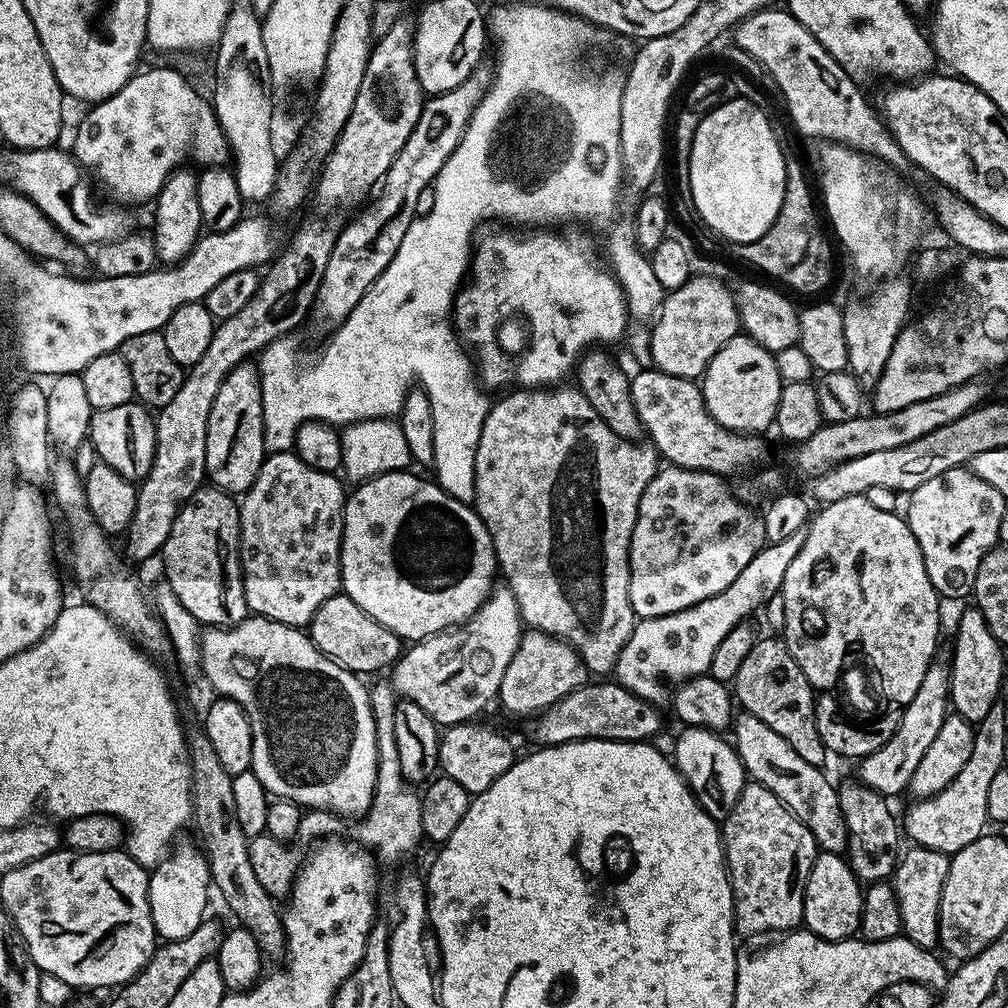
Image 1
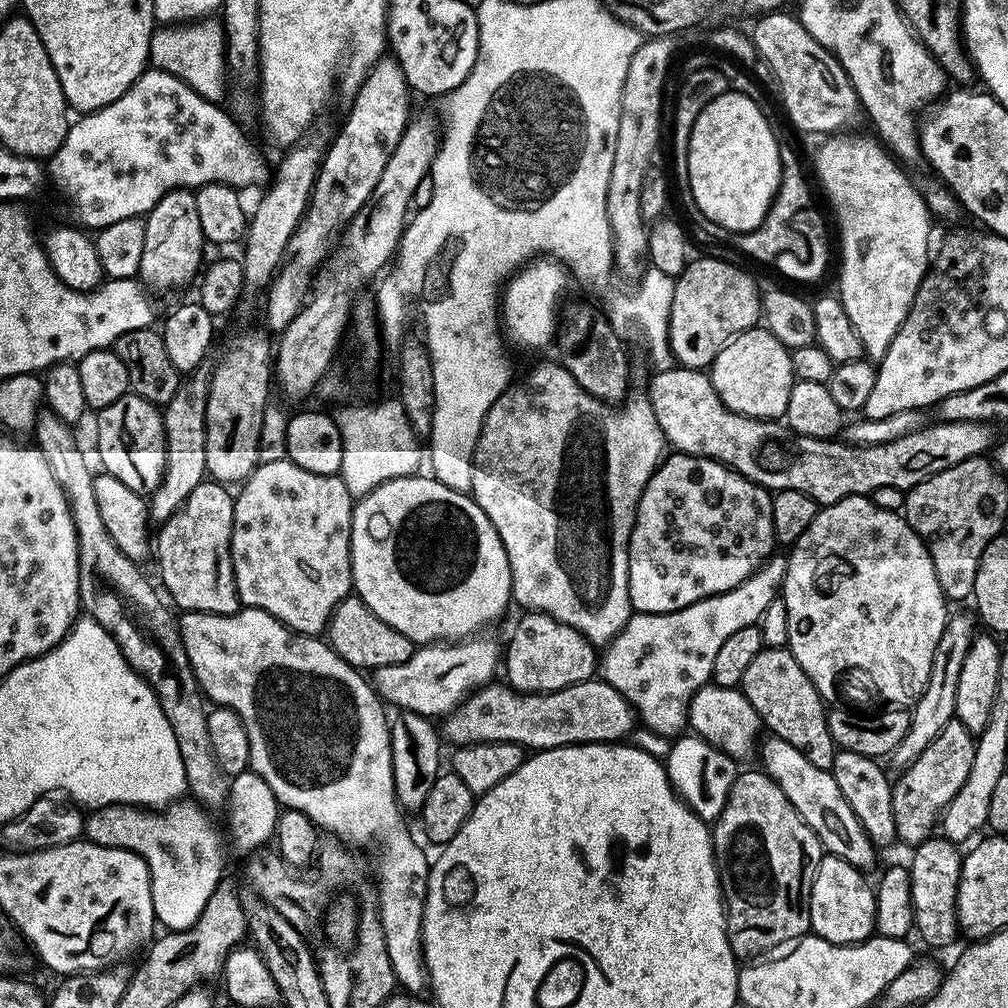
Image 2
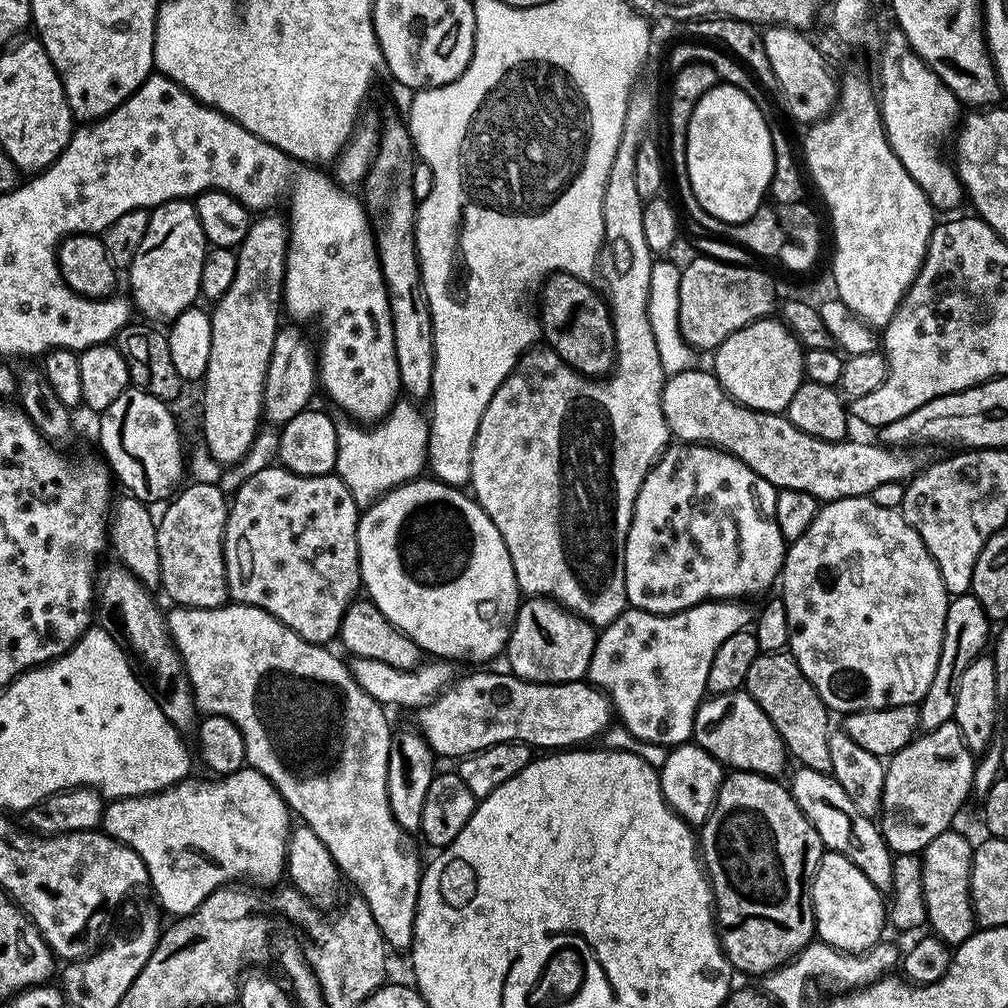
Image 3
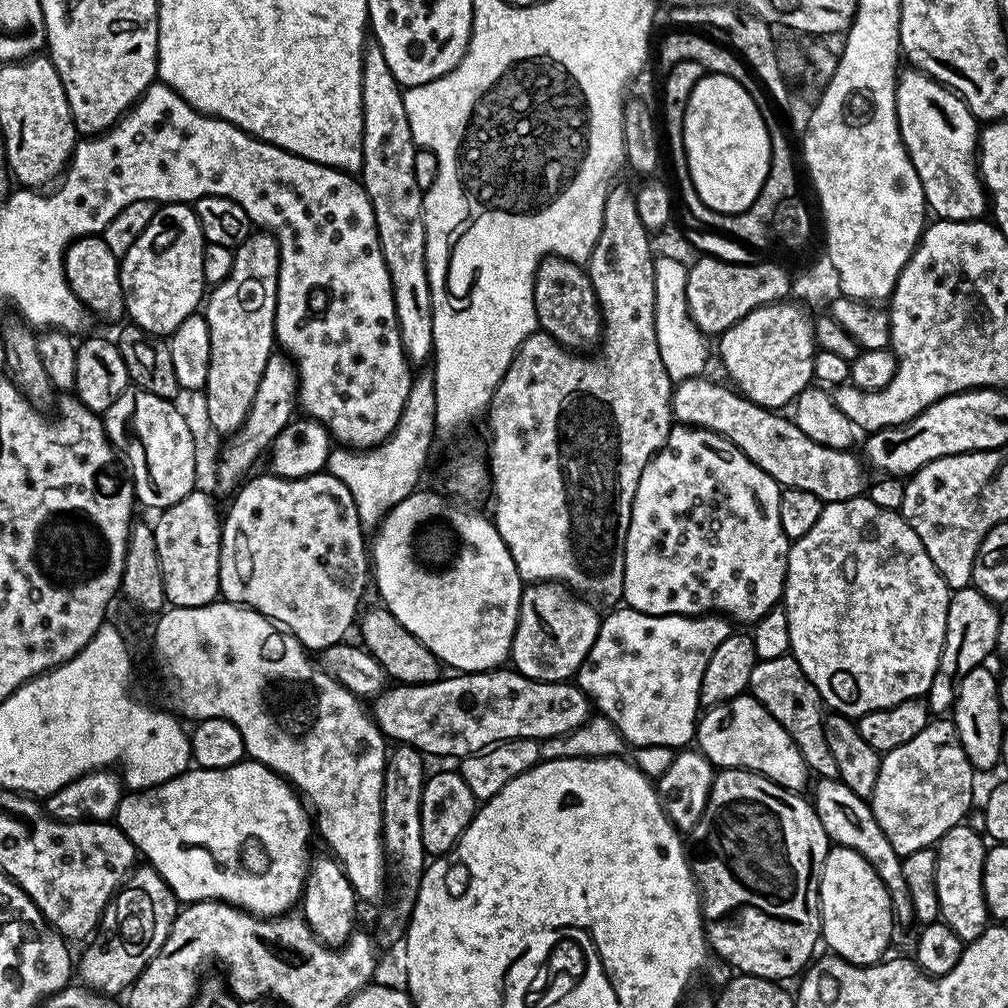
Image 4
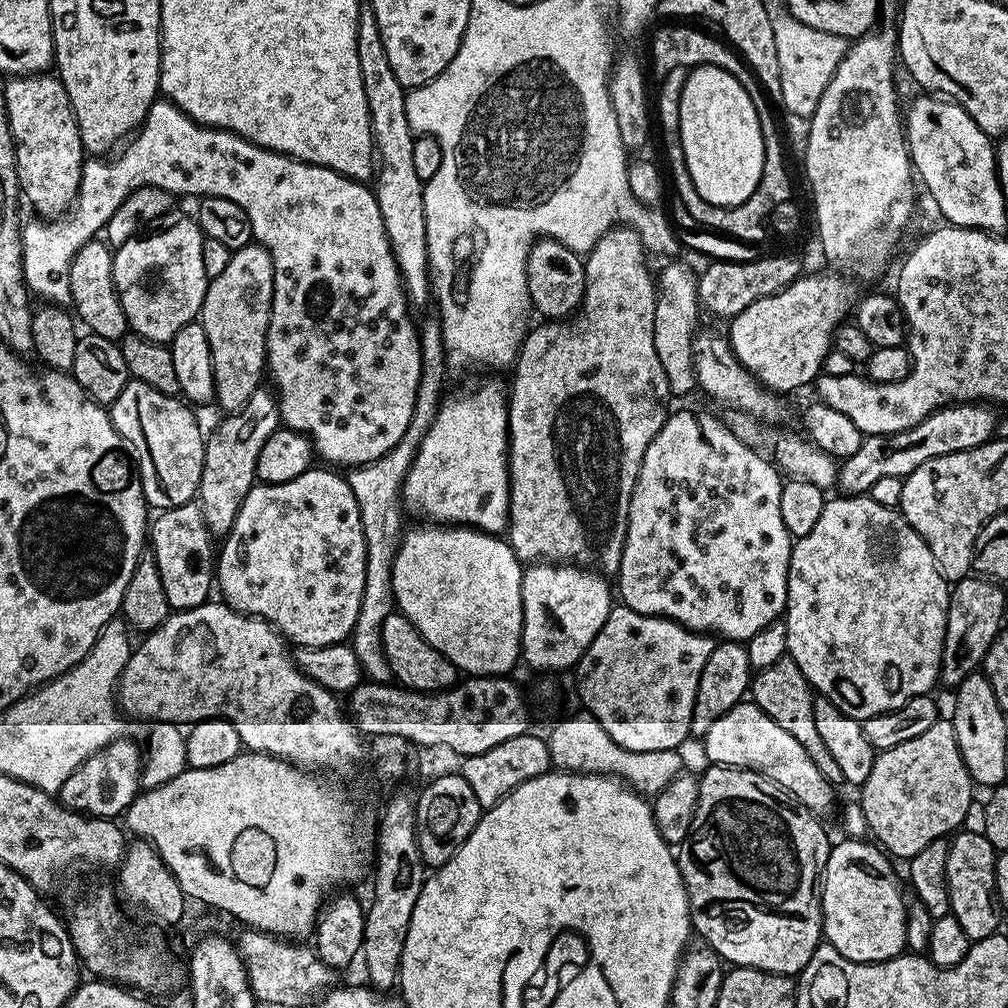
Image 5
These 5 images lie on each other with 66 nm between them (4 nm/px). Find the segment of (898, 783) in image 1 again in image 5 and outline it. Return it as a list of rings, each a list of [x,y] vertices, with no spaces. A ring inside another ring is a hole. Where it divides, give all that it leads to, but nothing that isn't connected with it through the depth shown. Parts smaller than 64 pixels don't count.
[[[969,574],[963,580],[955,581],[948,601],[944,649],[940,659],[939,683],[951,690],[959,689],[960,684],[983,665],[986,650],[1002,631],[1004,620],[1004,592],[999,583],[976,574]]]

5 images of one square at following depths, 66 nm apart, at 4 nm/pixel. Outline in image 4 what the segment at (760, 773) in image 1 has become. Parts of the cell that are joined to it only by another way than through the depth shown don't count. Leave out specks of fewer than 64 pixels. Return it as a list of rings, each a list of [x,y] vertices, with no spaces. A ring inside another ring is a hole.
[[[819,779],[816,784],[812,805],[829,839],[839,847],[854,849],[856,853],[862,854],[874,866],[875,872],[882,878],[882,882],[890,894],[892,914],[897,925],[900,927],[900,925],[914,924],[916,919],[913,914],[913,903],[907,889],[906,878],[903,877],[902,873],[902,858],[890,845],[889,839],[882,833],[882,828],[878,826],[878,822],[873,816],[871,805],[863,797],[854,794],[839,779]]]

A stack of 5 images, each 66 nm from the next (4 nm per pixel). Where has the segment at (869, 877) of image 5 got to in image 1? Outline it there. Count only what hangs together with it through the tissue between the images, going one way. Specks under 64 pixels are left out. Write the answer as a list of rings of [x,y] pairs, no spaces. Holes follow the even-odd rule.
[[[821,851],[806,882],[803,927],[824,940],[847,940],[859,929],[864,893],[843,855]]]

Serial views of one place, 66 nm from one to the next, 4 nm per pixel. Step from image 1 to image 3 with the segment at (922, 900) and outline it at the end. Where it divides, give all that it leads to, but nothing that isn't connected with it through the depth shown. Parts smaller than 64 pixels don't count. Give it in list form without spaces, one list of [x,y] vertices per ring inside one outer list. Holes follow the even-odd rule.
[[[956,831],[938,834],[938,838],[934,838],[934,842],[930,842],[930,846],[926,846],[920,856],[920,865],[924,867],[924,897],[928,903],[927,927],[931,935],[949,946],[966,942],[966,938],[970,938],[978,928],[968,895],[974,844]]]

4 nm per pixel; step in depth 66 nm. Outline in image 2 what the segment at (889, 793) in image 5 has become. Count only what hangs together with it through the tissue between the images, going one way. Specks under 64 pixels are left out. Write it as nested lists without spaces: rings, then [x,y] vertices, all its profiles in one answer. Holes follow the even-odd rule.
[[[954,718],[940,731],[938,738],[934,738],[934,742],[930,742],[930,746],[926,746],[926,750],[918,754],[916,761],[897,775],[900,777],[895,777],[892,801],[896,840],[899,843],[915,846],[933,835],[934,821],[952,801],[962,782],[966,782],[970,766],[974,766],[975,749],[973,733],[968,732],[966,726],[962,726],[962,722]]]

